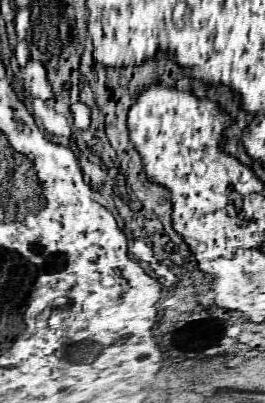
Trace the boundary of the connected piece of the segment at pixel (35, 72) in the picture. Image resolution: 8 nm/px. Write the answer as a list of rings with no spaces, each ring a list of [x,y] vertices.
[[[28,60],[28,64],[22,68],[22,78],[24,78],[24,86],[32,94],[32,98],[38,98],[38,100],[44,100],[44,102],[54,98],[42,62]]]

